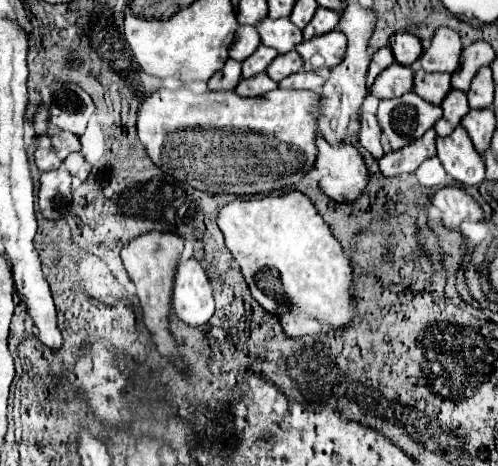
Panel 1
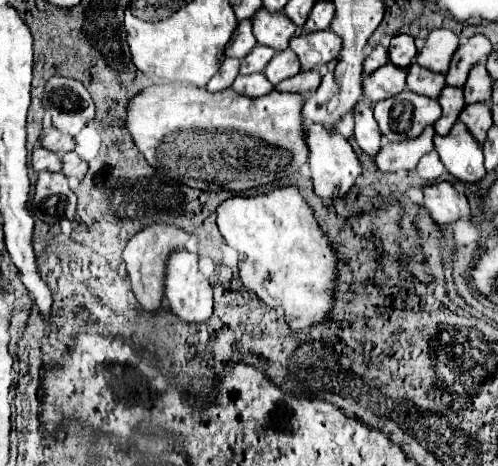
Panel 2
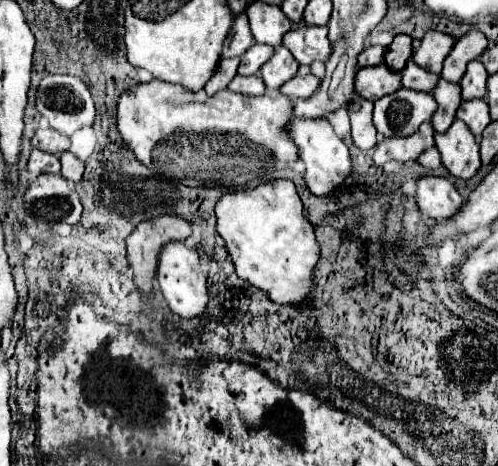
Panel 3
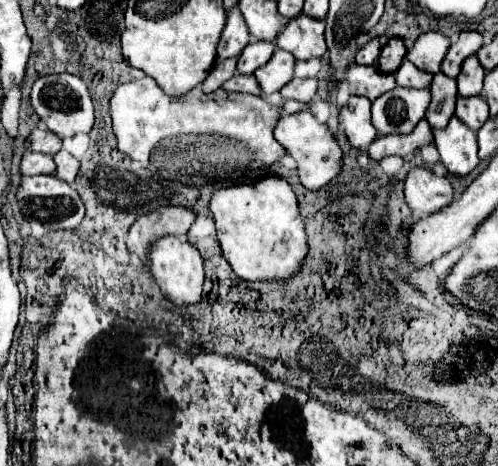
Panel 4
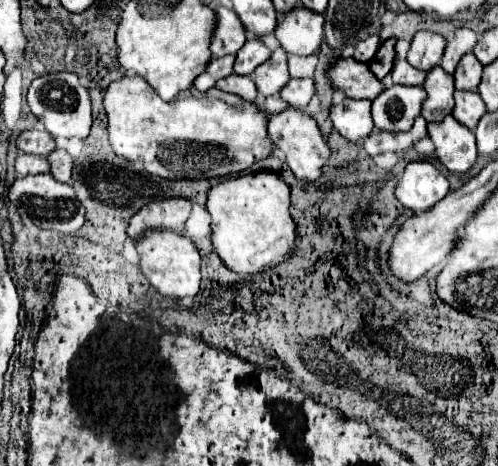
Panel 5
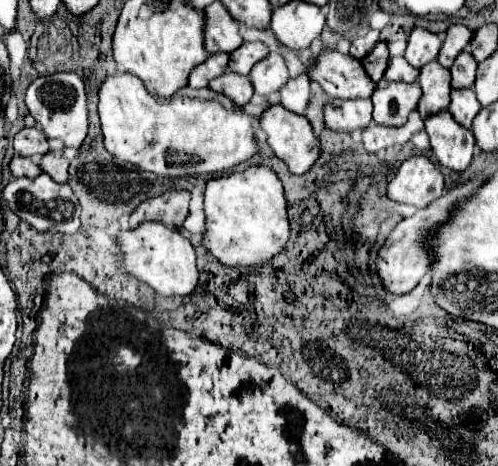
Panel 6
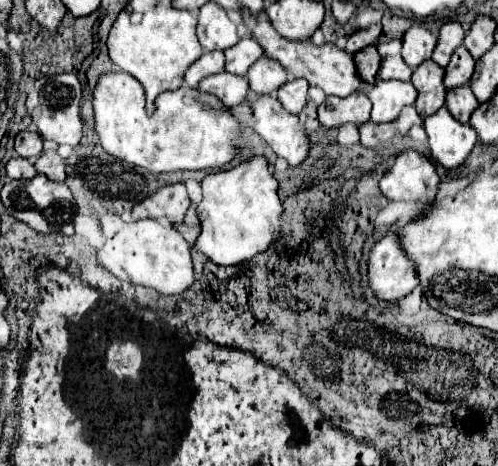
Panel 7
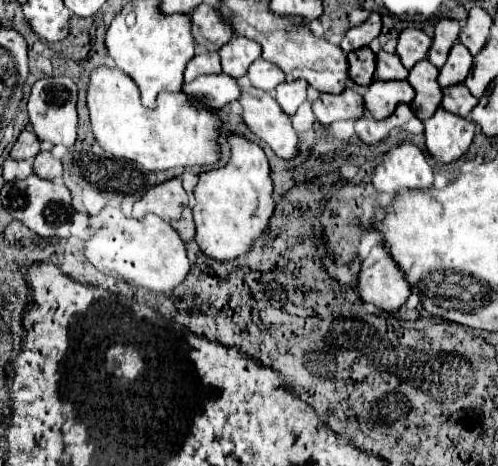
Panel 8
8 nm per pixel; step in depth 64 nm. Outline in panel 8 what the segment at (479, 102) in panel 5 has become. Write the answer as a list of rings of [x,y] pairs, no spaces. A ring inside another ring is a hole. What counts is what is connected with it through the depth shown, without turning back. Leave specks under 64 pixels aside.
[[[464,84],[444,88],[444,98],[442,98],[442,108],[444,110],[466,118],[476,104],[478,104],[478,100],[470,94],[470,90]]]

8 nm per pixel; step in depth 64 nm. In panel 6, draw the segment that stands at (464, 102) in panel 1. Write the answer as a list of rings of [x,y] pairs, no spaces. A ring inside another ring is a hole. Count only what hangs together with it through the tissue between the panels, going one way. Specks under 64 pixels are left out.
[[[438,62],[426,64],[420,70],[418,84],[422,86],[422,98],[418,104],[418,112],[422,118],[434,116],[440,110],[446,110],[450,106],[450,70],[440,66]]]

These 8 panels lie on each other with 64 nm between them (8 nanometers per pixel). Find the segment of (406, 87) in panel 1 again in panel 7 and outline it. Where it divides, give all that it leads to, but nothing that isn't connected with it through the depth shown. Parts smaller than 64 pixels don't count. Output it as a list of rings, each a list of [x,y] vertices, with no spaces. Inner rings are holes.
[[[248,16],[244,20],[246,20],[248,28],[252,30],[254,38],[264,46],[266,56],[280,60],[280,64],[284,64],[284,68],[290,70],[296,78],[306,78],[310,86],[322,88],[328,96],[346,98],[354,92],[364,92],[366,82],[358,76],[354,58],[348,52],[338,50],[334,44],[324,44],[324,46],[312,46],[312,42],[290,44],[290,40],[280,40],[280,36],[276,36],[276,32],[272,32],[272,24],[268,24],[266,20],[248,20]]]

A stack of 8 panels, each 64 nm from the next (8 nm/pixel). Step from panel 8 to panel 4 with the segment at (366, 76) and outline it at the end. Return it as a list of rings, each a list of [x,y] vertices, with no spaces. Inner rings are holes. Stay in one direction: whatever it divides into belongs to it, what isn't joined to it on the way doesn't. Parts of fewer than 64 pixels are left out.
[[[390,38],[390,42],[382,48],[380,58],[378,58],[380,72],[384,72],[384,74],[396,72],[396,68],[400,68],[400,64],[402,64],[406,52],[408,52],[408,50],[406,50],[402,38]]]

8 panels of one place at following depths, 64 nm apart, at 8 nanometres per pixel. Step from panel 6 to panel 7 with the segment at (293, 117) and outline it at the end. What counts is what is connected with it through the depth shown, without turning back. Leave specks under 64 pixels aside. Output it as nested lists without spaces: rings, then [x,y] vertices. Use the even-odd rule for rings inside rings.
[[[258,96],[258,100],[250,102],[250,106],[254,108],[254,130],[266,140],[276,156],[284,158],[290,166],[300,166],[310,154],[310,136],[300,124],[298,116],[286,112],[274,96]]]

